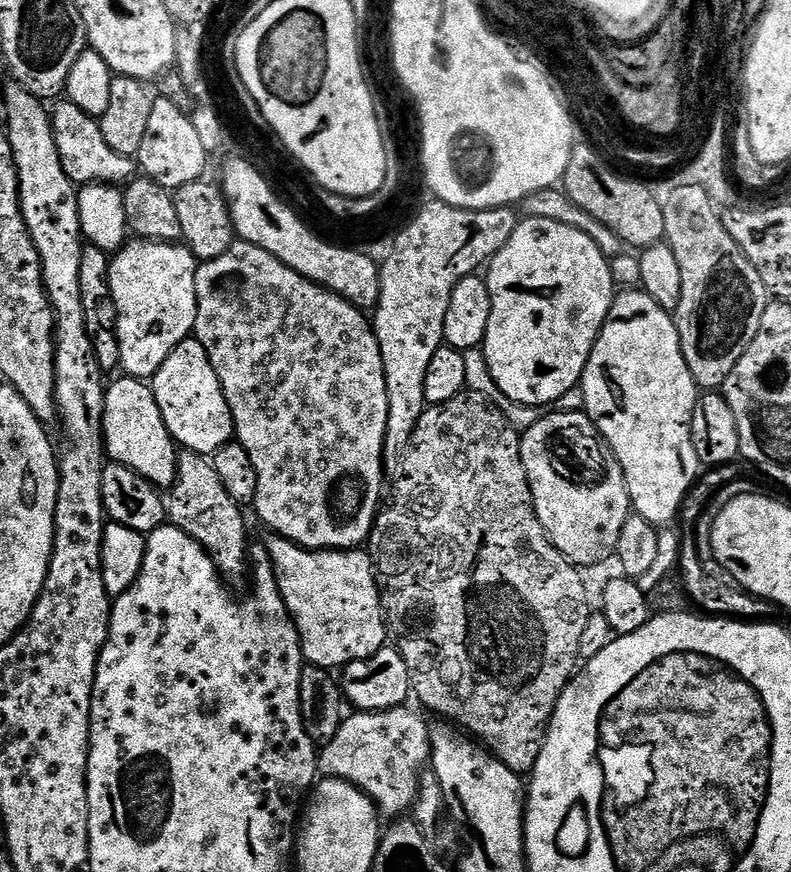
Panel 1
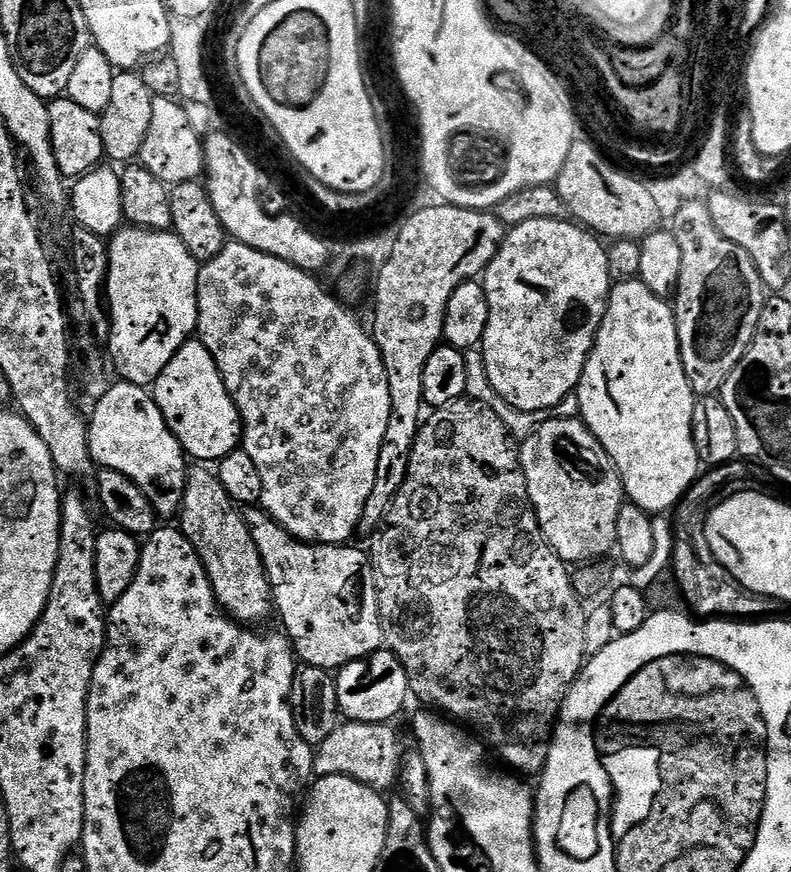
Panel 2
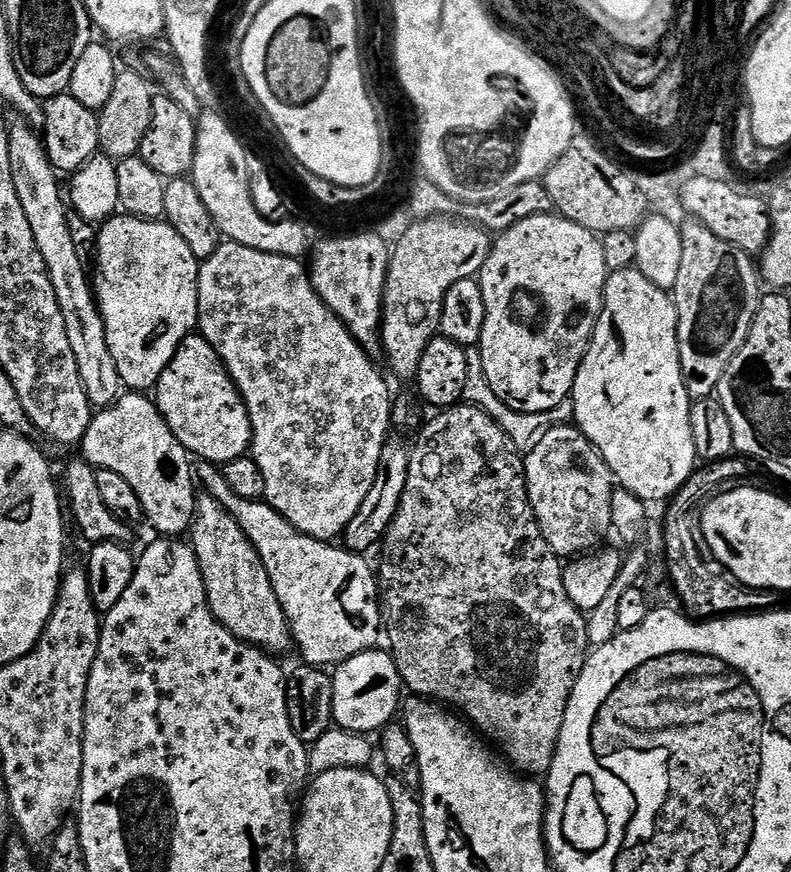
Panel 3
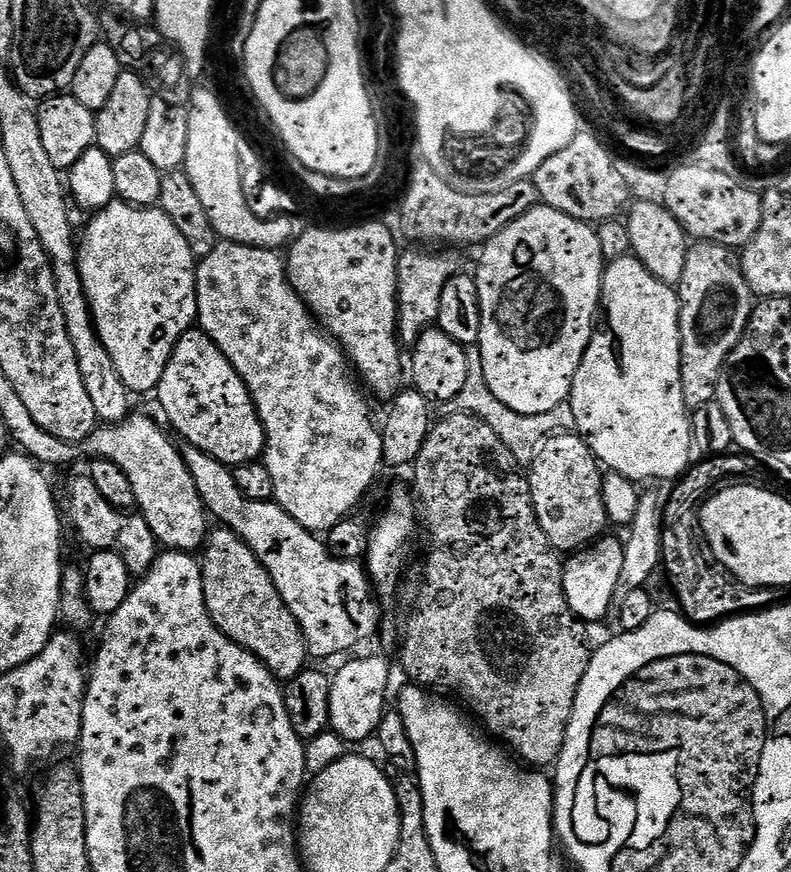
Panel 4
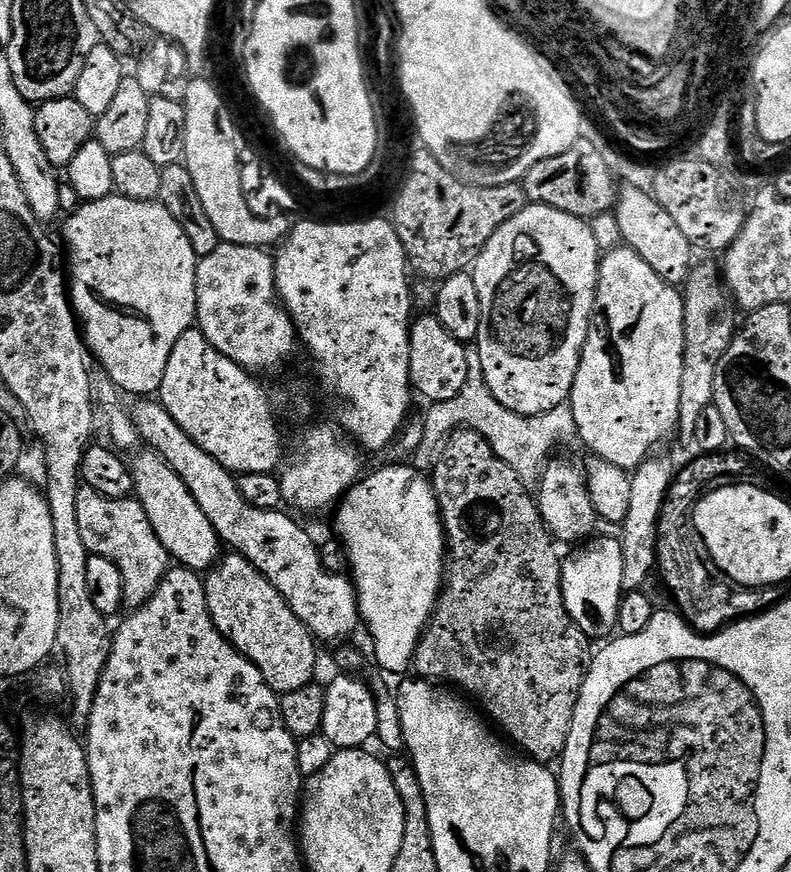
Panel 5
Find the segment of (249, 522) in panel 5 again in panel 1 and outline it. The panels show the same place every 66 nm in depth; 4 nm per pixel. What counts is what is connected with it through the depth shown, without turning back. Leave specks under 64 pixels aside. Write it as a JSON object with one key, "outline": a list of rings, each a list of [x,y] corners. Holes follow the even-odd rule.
{"outline":[[[285,536],[269,537],[268,558],[286,610],[300,635],[305,661],[319,668],[340,670],[345,664],[378,654],[389,634],[371,555],[364,550],[301,548]]]}

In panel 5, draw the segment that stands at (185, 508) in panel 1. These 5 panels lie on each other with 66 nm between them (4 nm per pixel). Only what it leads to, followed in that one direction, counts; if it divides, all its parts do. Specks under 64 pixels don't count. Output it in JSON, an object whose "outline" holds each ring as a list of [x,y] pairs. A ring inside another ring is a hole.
{"outline":[[[233,552],[225,553],[218,564],[207,573],[204,589],[207,594],[207,609],[210,610],[215,628],[239,650],[252,664],[258,666],[259,672],[266,679],[266,684],[277,695],[284,695],[293,690],[313,683],[318,664],[318,642],[312,632],[302,622],[282,594],[274,589],[273,584],[245,556]]]}

